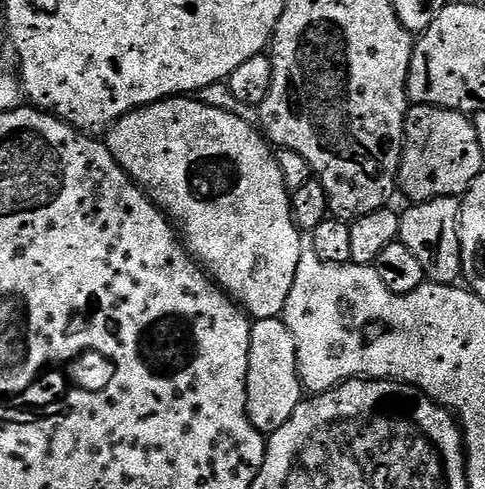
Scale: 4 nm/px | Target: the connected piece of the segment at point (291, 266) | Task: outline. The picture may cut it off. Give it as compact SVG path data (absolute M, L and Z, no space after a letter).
M190 95L168 97L164 101L145 105L142 109L133 109L131 113L120 118L116 124L110 126L105 134L104 143L112 151L112 155L120 163L122 170L146 190L150 200L170 218L171 222L176 223L191 254L201 262L206 272L234 298L235 302L251 318L263 321L273 317L281 318L286 312L288 295L292 291L292 283L296 279L300 255L304 248L304 242L302 242L304 237L298 224L294 222L292 193L291 190L286 188L286 180L278 166L275 150L268 144L267 138L255 126L254 130L246 120L245 116L237 117L228 111L208 107L203 101L199 101Z

